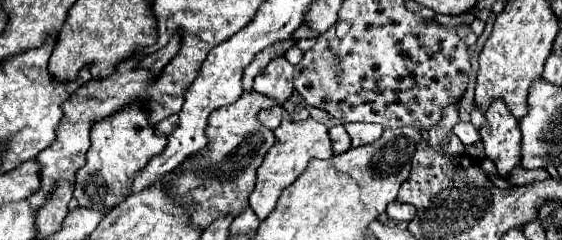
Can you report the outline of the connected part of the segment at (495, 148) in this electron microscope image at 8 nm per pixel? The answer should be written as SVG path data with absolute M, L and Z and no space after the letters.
M502 99L492 101L484 113L486 121L480 127L486 157L496 163L496 169L506 177L514 167L520 167L520 129L516 117L508 111Z

